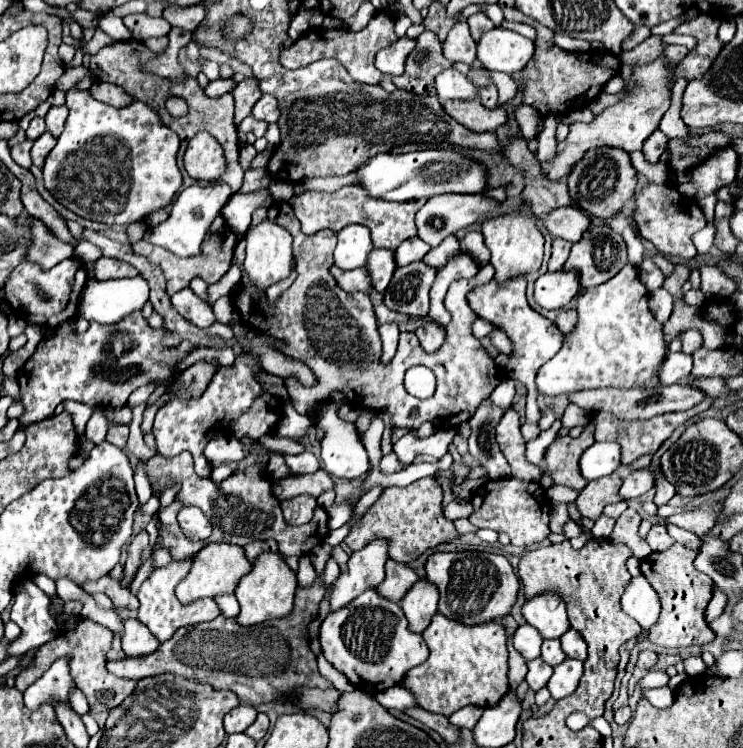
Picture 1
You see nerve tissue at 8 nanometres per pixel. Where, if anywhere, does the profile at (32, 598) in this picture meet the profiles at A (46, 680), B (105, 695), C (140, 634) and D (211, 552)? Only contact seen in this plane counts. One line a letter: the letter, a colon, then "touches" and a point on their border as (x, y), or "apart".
A: apart
B: touches (47, 642)
C: apart
D: apart

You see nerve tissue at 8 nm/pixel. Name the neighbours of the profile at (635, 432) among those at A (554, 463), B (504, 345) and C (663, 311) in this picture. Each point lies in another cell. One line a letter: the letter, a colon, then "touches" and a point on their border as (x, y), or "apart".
A: touches (594, 429)
B: apart
C: apart

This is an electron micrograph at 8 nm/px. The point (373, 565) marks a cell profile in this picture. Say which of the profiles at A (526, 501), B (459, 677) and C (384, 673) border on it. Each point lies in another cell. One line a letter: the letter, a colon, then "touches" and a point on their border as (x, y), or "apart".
A: apart
B: apart
C: touches (353, 600)

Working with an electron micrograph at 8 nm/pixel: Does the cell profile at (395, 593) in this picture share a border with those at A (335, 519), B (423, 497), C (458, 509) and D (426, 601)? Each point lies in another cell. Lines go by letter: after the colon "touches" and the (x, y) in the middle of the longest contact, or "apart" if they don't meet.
A: apart
B: touches (400, 561)
C: apart
D: touches (408, 589)

